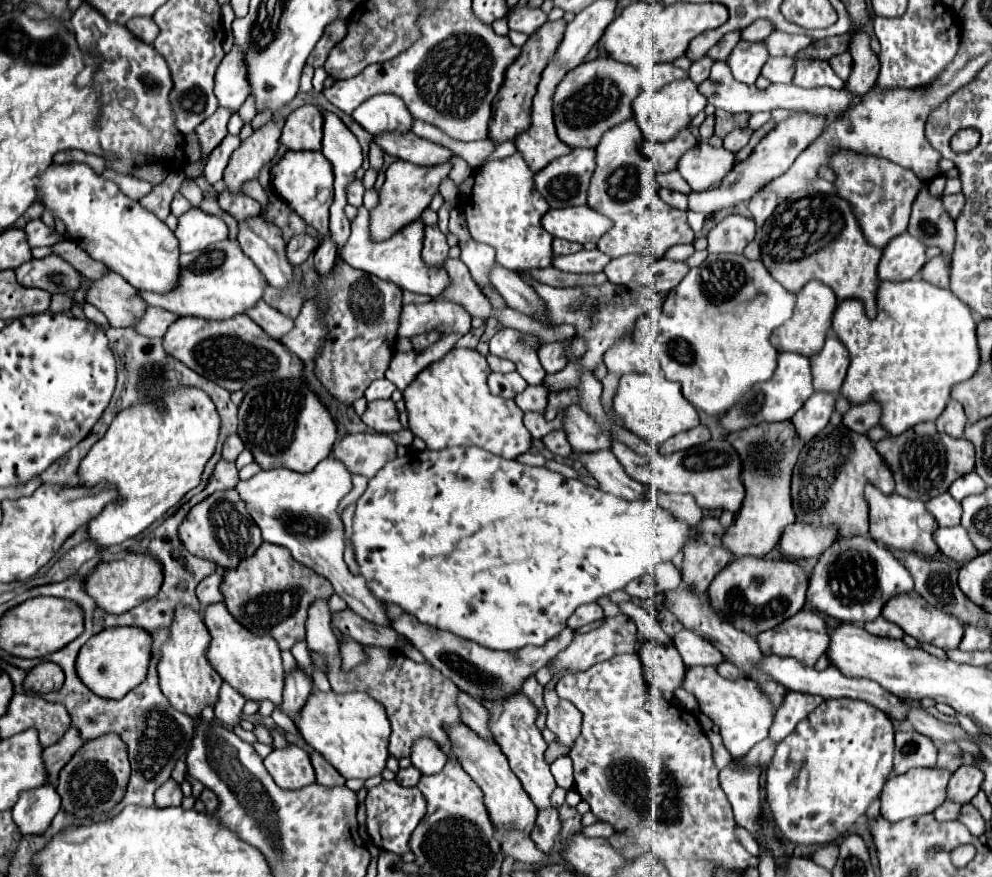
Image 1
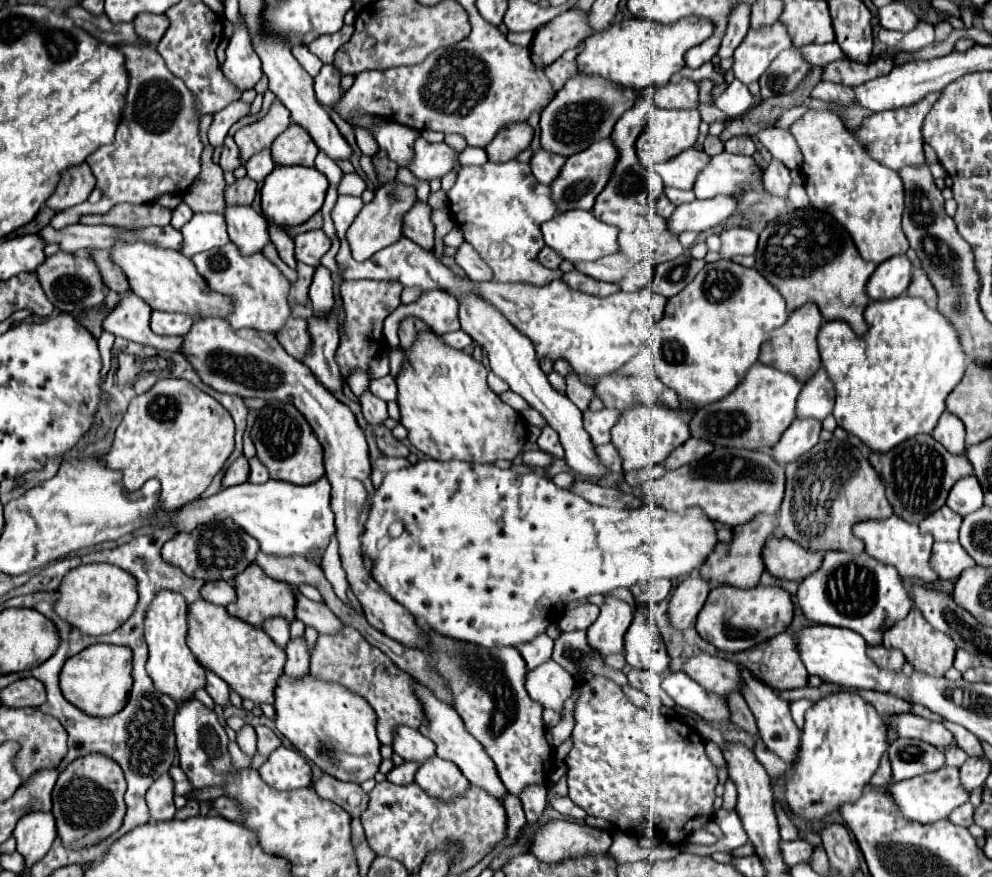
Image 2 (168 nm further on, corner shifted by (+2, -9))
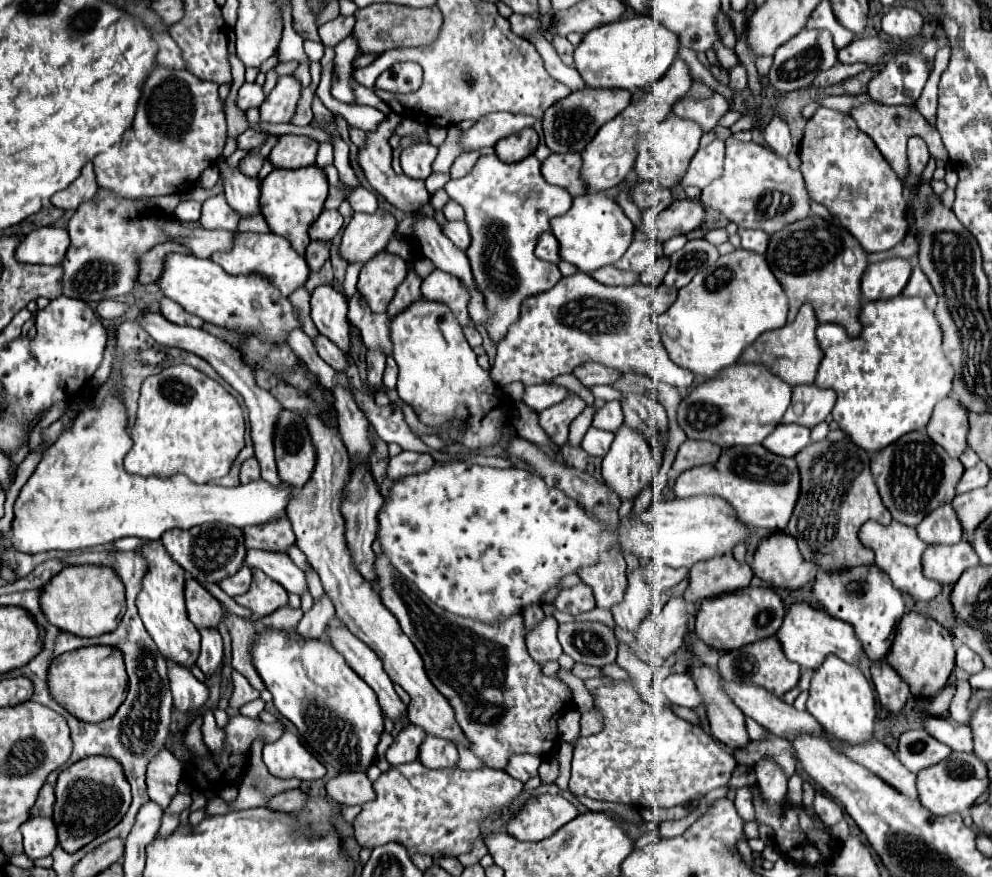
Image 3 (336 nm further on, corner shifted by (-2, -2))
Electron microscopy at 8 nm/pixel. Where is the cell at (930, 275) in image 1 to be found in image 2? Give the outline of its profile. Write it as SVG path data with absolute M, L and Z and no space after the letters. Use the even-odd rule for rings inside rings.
M921 268L913 270L913 278L911 278L911 284L909 284L909 288L907 288L907 296L919 296L919 298L923 298L931 308L937 306L937 292L935 292L933 284L929 282L927 274L925 274Z

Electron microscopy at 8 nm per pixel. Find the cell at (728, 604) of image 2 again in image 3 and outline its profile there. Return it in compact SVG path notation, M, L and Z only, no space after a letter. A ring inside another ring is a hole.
M745 587L731 593L721 593L701 601L701 609L695 617L695 633L713 649L733 651L753 641L771 637L779 631L785 617L785 605L771 587Z

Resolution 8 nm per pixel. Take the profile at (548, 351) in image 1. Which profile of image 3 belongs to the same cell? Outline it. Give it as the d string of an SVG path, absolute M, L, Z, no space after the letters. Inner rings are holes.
M577 395L565 397L561 403L539 413L539 425L557 447L563 447L569 437L571 421L585 409L585 401Z

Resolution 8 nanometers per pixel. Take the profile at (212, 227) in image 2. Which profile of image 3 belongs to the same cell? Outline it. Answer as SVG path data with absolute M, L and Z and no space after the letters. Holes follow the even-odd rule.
M217 195L203 203L199 223L203 229L211 229L211 231L223 229L223 231L235 233L239 221L237 221L237 215L233 213L233 209L229 209L229 205L225 205L225 197Z

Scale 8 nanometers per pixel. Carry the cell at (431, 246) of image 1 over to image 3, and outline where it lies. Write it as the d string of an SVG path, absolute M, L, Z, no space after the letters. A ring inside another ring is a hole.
M389 113L387 119L377 127L377 131L367 133L367 147L359 149L359 165L365 171L367 181L371 183L371 187L381 193L393 207L397 207L403 213L419 213L421 207L425 207L429 203L429 193L425 189L425 181L421 179L413 179L407 175L397 175L391 167L391 147L389 147L389 137L393 135L393 129L397 127L401 119L395 113Z

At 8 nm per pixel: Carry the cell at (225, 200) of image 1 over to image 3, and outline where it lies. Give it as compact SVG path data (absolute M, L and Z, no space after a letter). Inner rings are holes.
M247 155L247 157L241 159L239 169L241 169L241 173L247 175L247 177L257 177L257 173L259 173L263 161L265 161L263 157L251 157L251 155Z

